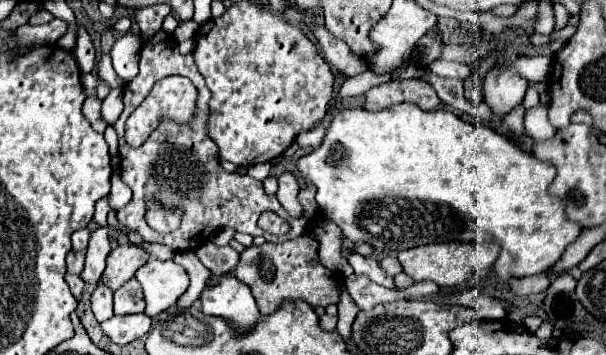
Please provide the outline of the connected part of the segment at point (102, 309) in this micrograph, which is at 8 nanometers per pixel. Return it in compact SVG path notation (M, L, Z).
M99 284L95 288L95 292L91 296L91 310L93 310L97 322L105 322L113 316L113 292L107 286Z

